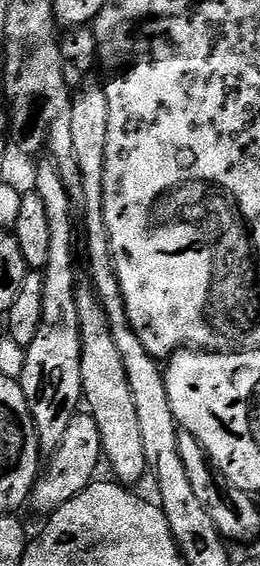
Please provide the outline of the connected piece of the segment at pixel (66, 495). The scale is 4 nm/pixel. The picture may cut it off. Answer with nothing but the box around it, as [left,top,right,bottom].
[30,413,104,517]

